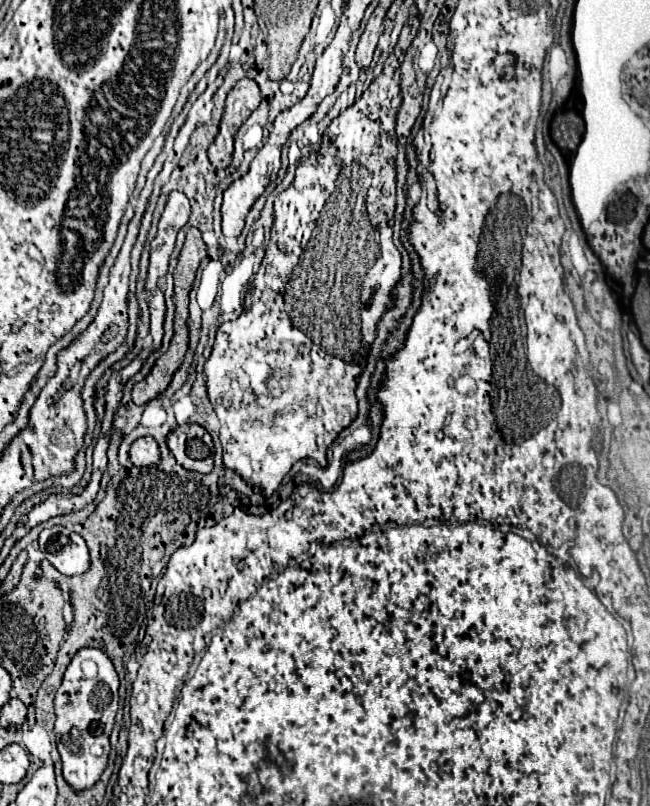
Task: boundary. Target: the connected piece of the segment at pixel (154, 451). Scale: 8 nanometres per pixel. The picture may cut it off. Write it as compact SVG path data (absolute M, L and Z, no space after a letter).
M151 436L137 438L137 440L131 444L129 458L131 458L133 466L157 464L157 462L159 462L159 446L157 446L157 442L155 442Z

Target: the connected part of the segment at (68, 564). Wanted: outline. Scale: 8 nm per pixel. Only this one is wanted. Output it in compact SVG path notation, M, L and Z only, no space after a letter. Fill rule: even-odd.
M53 526L41 530L39 550L65 576L77 576L89 568L87 544L73 528Z

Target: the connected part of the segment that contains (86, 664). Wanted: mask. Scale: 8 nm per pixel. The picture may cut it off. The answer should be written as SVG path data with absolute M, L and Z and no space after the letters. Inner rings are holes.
M81 648L63 674L63 682L55 694L55 736L63 760L63 776L73 790L93 786L107 766L109 734L113 730L119 700L117 690L119 678L115 666L99 648Z

